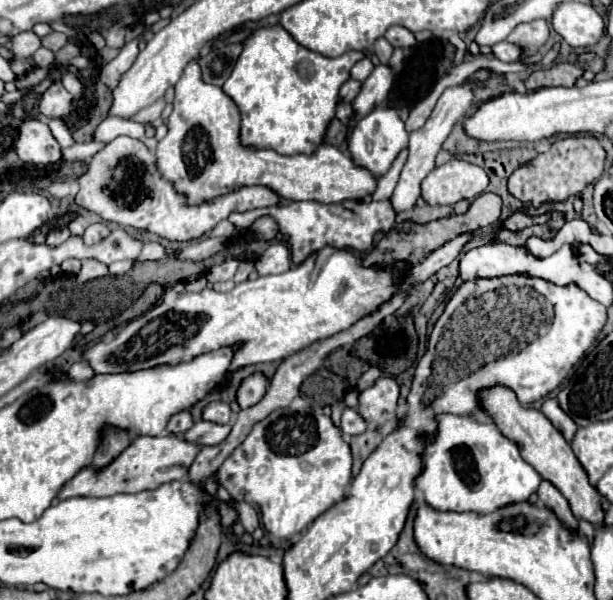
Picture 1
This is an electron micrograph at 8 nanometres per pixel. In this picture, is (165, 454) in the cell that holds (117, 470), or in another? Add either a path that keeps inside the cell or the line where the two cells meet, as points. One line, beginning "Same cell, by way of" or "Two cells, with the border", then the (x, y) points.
Same cell, by way of (141, 461), (165, 459)

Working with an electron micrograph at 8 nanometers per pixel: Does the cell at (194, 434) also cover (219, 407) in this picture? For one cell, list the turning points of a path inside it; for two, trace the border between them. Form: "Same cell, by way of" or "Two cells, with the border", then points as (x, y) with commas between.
Two cells, with the border (202, 419), (220, 425), (231, 424)

